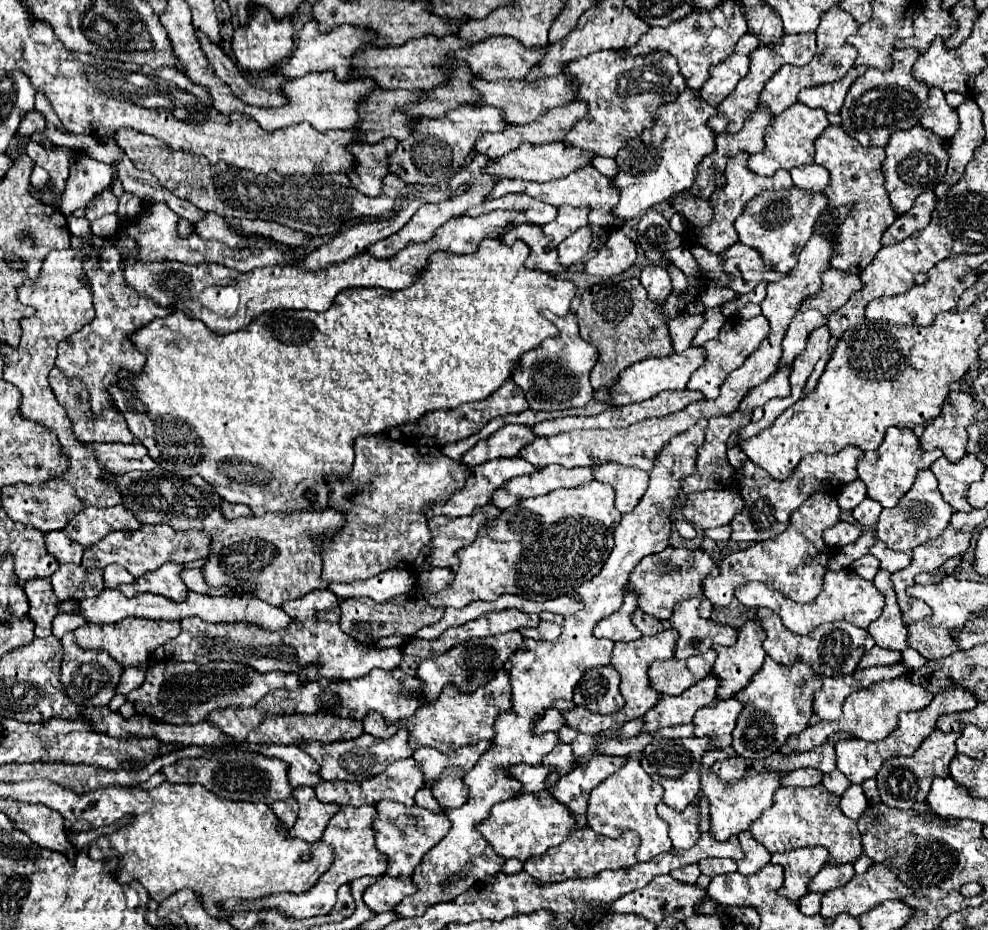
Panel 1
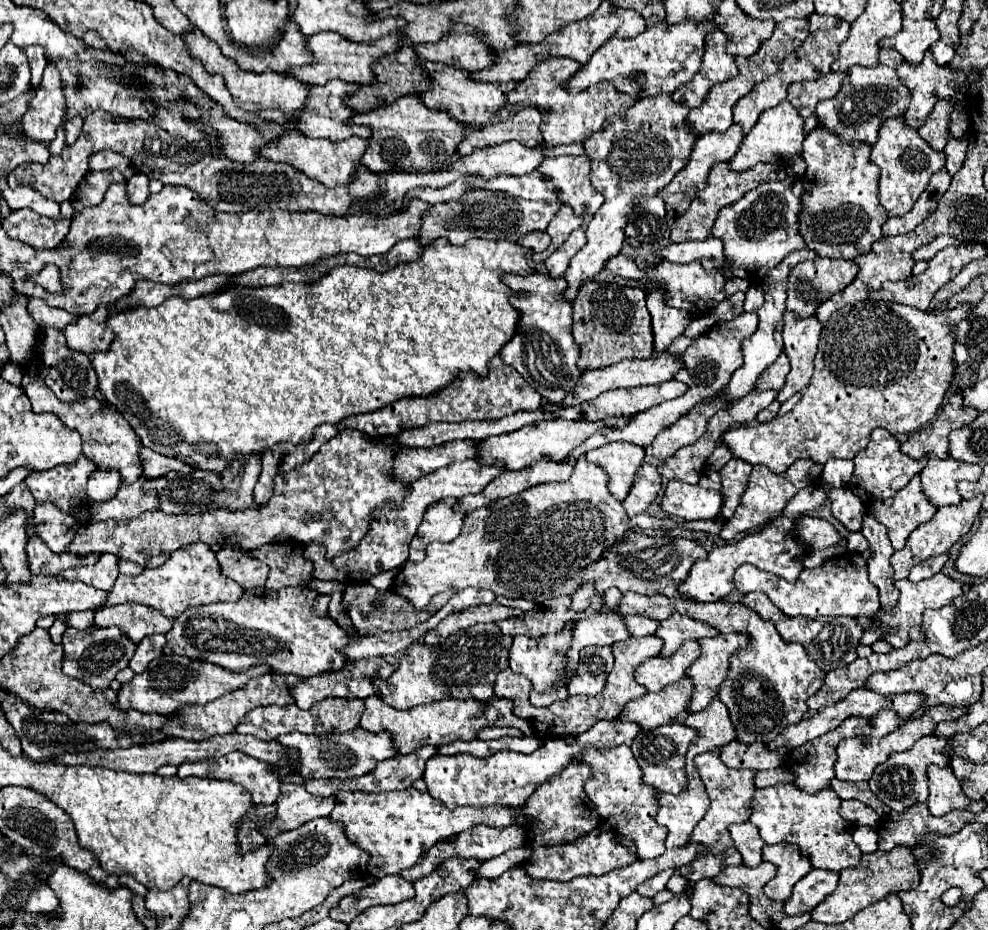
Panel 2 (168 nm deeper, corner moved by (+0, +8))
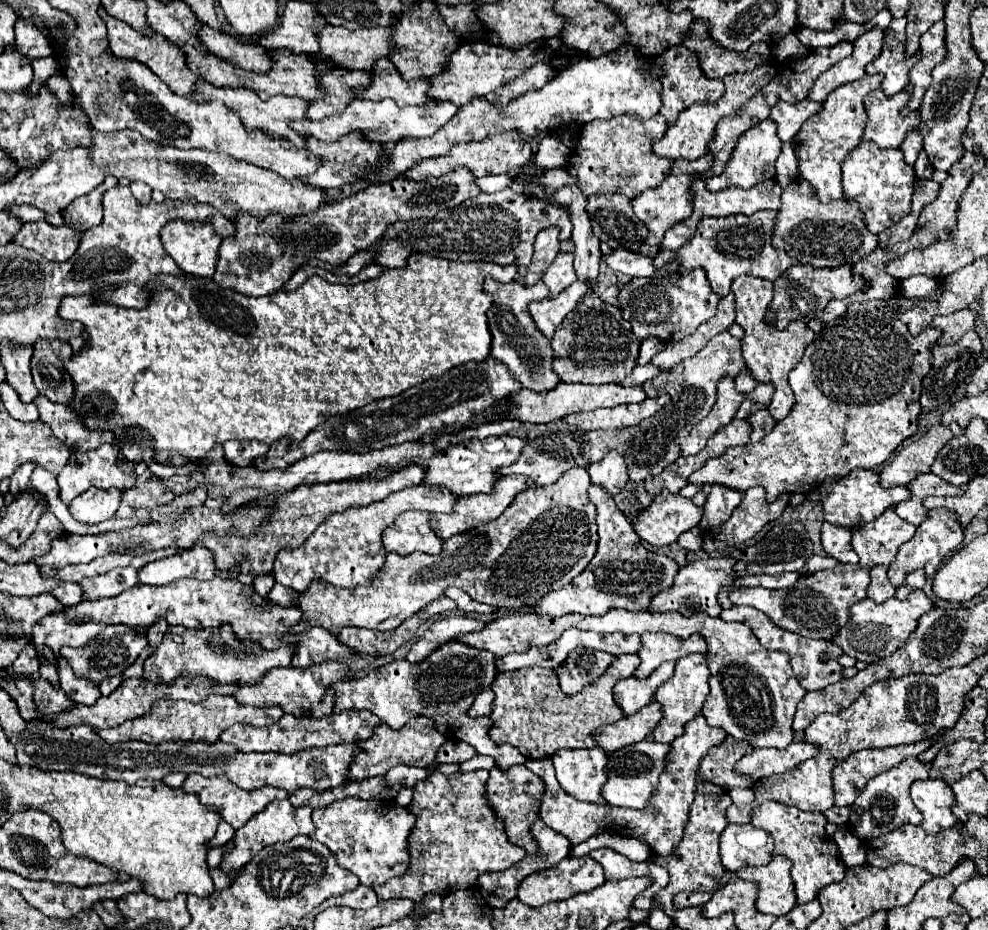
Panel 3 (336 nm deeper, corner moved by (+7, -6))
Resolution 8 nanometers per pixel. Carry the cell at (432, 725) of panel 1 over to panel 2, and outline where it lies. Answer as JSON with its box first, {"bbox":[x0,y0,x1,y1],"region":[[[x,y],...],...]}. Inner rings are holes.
{"bbox":[361,696,533,754],"region":[[[369,696],[365,698],[365,712],[361,716],[363,730],[379,732],[379,730],[389,730],[395,738],[399,754],[409,754],[421,746],[433,744],[451,744],[455,740],[475,740],[479,730],[483,728],[493,728],[493,726],[513,726],[519,728],[523,734],[533,736],[533,726],[529,720],[523,720],[513,714],[513,702],[507,698],[497,698],[493,696],[491,700],[457,700],[457,698],[443,698],[433,704],[423,704],[423,706],[413,706],[409,710],[395,710],[387,706],[381,698]]]}

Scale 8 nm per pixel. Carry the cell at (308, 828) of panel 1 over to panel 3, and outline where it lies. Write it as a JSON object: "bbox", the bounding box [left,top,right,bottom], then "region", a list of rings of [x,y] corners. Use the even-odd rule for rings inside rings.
{"bbox":[220,800,314,876],"region":[[[274,800],[270,802],[262,812],[254,814],[242,828],[236,830],[236,836],[232,840],[232,850],[224,854],[222,862],[220,862],[220,868],[228,874],[228,876],[234,876],[234,872],[242,866],[246,866],[264,846],[270,846],[270,844],[278,844],[278,842],[288,842],[292,840],[294,836],[300,836],[300,834],[310,834],[314,832],[314,824],[312,824],[312,808],[310,806],[300,806],[300,808],[294,808],[288,800]]]}

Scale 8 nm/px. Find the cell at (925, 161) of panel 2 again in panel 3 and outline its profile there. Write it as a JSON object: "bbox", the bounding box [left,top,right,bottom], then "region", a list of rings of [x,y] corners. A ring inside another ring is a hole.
{"bbox":[842,142,914,234],"region":[[[860,142],[860,146],[856,146],[842,162],[844,200],[858,204],[866,228],[874,234],[890,228],[910,212],[910,194],[914,180],[914,168],[906,166],[900,150],[880,148],[874,142]]]}

